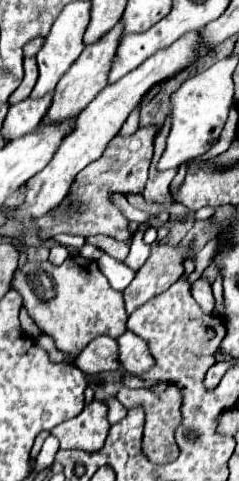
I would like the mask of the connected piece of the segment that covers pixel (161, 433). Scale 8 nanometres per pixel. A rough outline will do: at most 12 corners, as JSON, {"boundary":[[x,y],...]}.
{"boundary":[[121,388],[125,408],[145,408],[143,454],[155,464],[179,456],[181,394]]}

